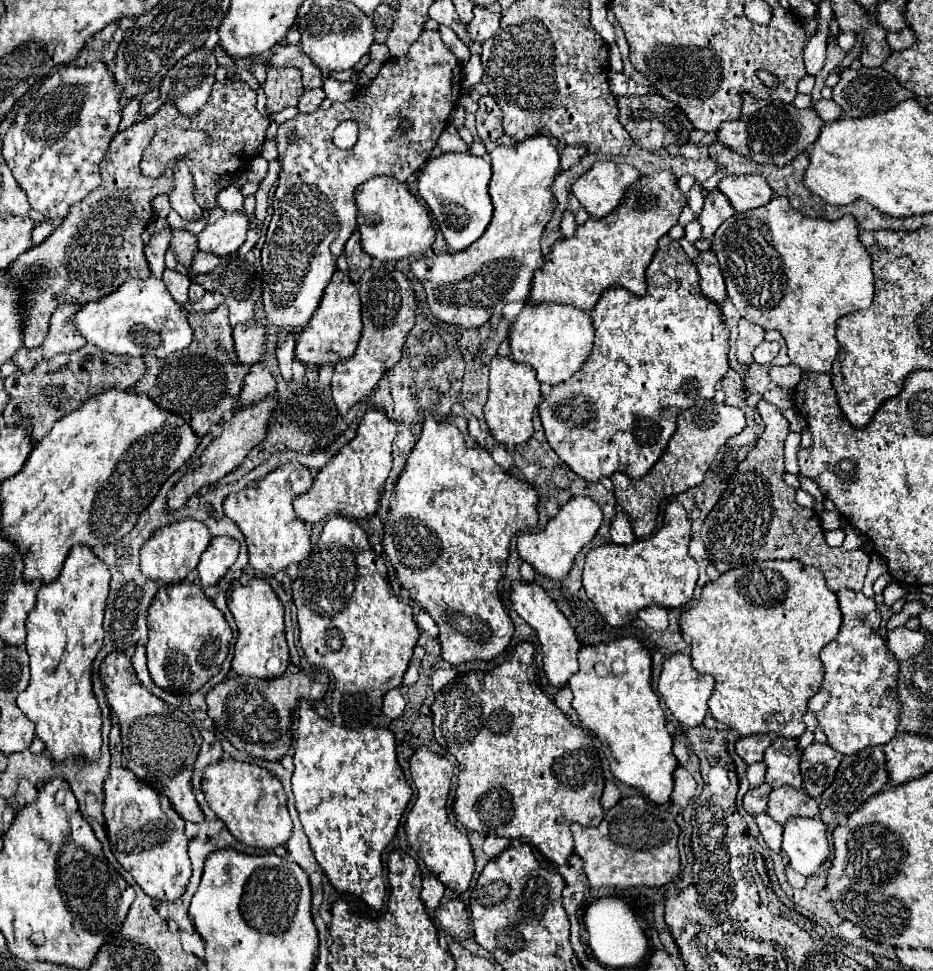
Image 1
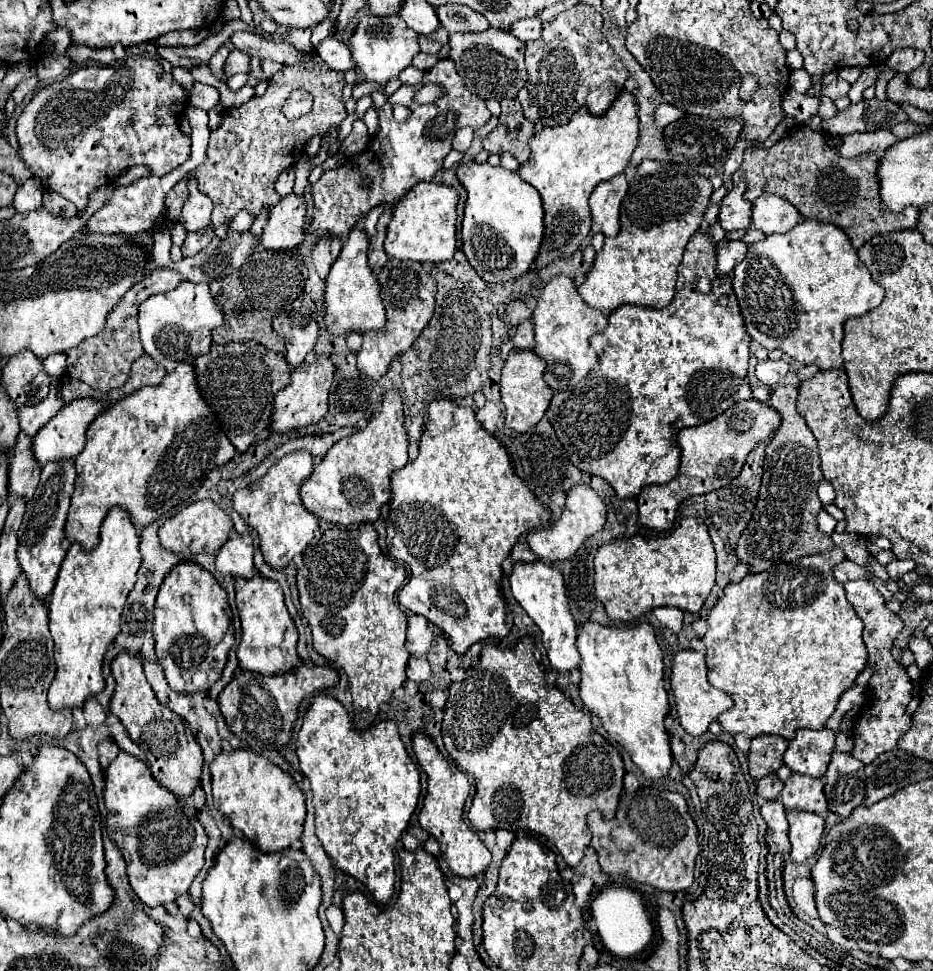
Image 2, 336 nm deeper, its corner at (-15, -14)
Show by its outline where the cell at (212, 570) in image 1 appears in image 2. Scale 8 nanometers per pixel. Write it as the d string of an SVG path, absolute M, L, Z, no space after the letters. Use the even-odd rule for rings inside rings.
M239 535L231 537L221 551L215 557L217 571L221 575L233 575L233 577L253 577L253 537L251 535Z

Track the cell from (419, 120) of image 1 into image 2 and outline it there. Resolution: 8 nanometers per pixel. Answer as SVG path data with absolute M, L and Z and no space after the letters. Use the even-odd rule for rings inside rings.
M441 59L431 71L425 73L423 81L417 85L401 85L385 103L379 113L379 133L371 139L367 145L365 153L357 155L351 161L345 161L339 169L327 171L321 175L317 183L313 183L311 193L315 201L315 211L313 211L313 223L311 229L317 237L341 237L345 239L355 227L363 215L379 205L393 205L395 201L401 199L415 183L419 181L433 181L435 173L443 167L443 159L451 151L451 141L457 133L457 129L471 127L479 129L483 127L489 119L491 113L485 107L485 101L479 99L477 95L471 95L463 87L463 81L459 79L455 65L451 59ZM427 83L439 83L445 87L445 95L437 99L433 105L417 105L413 103L413 95L417 89L421 89ZM391 105L405 105L411 115L405 123L397 123L393 119L393 107ZM365 179L371 179L369 189L361 187Z

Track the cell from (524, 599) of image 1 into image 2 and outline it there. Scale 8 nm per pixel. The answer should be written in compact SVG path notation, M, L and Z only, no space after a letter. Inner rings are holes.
M543 561L535 563L515 563L513 573L509 577L513 597L517 603L525 609L525 613L537 623L537 627L543 633L543 647L547 651L547 657L557 671L571 671L579 667L579 653L575 647L577 627L569 611L569 603L565 597L565 585L563 575L557 567L551 567Z

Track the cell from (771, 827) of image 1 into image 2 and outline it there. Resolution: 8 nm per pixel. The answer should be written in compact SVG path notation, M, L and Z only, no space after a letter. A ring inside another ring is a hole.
M779 799L775 801L765 801L761 805L761 817L767 821L767 825L773 831L783 831L787 833L787 819L785 819L785 809L779 803Z

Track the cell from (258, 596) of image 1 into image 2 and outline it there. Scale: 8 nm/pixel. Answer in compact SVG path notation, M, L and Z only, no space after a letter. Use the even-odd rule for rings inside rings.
M267 577L235 579L237 609L241 617L241 643L237 647L239 667L243 671L255 671L263 675L279 675L299 665L297 655L297 629L283 603L283 591L279 583Z

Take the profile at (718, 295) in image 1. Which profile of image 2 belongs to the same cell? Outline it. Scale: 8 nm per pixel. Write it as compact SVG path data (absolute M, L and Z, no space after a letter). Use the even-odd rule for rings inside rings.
M719 241L717 243L717 273L729 275L747 253L747 243L743 241Z

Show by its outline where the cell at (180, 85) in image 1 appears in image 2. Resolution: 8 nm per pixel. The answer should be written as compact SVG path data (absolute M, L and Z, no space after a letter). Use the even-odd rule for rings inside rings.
M233 49L227 65L225 65L225 75L235 75L235 73L249 73L251 71L251 55L247 55L245 51Z

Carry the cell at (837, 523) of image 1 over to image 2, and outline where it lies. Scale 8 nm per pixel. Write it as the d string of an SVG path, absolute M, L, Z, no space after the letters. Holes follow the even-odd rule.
M833 547L831 551L817 553L817 555L807 555L807 557L801 557L799 561L791 561L791 563L785 563L785 565L779 565L779 567L761 571L761 573L749 573L743 581L729 583L723 589L723 597L709 611L709 629L703 635L703 641L705 641L705 647L707 647L705 659L707 659L707 669L709 669L709 683L713 687L725 691L735 701L735 705L729 711L721 713L719 719L717 719L719 725L725 731L729 731L731 735L743 733L749 739L751 737L757 737L757 735L765 735L765 733L781 735L785 739L791 739L791 735L795 735L795 731L799 727L823 727L825 721L835 711L837 701L839 701L839 695L843 695L843 691L847 691L847 687L851 687L855 683L857 675L865 669L865 665L867 665L867 649L865 649L865 643L861 639L863 623L857 619L851 603L847 601L843 585L837 583L835 577L833 577L833 567L839 565L845 559L846 557L841 553L841 549Z

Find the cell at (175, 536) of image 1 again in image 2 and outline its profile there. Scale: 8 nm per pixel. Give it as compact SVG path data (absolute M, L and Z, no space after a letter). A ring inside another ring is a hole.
M203 499L203 501L195 501L195 503L187 505L177 515L167 519L159 527L159 539L167 551L175 551L175 553L187 553L187 551L191 551L191 553L217 553L223 547L223 543L229 539L231 531L233 531L231 517L217 503Z

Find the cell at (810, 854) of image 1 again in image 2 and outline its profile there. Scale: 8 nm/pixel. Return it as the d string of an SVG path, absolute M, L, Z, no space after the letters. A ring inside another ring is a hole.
M787 811L787 821L789 821L791 859L803 863L807 857L819 851L825 821L821 815L809 811Z

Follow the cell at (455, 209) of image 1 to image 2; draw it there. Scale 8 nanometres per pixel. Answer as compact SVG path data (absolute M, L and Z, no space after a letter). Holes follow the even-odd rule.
M461 163L457 177L467 189L461 239L471 267L487 283L507 283L525 275L539 255L545 231L539 191L525 183L517 171L489 163Z

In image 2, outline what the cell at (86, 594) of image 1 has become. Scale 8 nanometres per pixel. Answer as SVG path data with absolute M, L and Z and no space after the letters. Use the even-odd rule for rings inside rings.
M113 507L103 525L101 541L95 549L85 551L73 543L61 563L57 583L49 595L49 631L53 637L53 653L57 675L49 687L49 703L53 709L81 707L85 699L105 689L101 663L107 647L119 633L121 611L141 567L141 537L123 507Z

